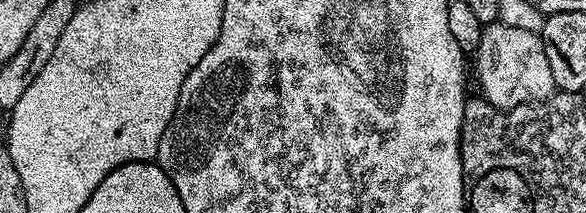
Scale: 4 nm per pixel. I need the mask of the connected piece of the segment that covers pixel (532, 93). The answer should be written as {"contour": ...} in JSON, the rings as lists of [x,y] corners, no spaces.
{"contour":[[[492,22],[483,28],[474,58],[481,94],[496,109],[513,109],[530,102],[544,101],[555,92],[548,57],[537,32]]]}

